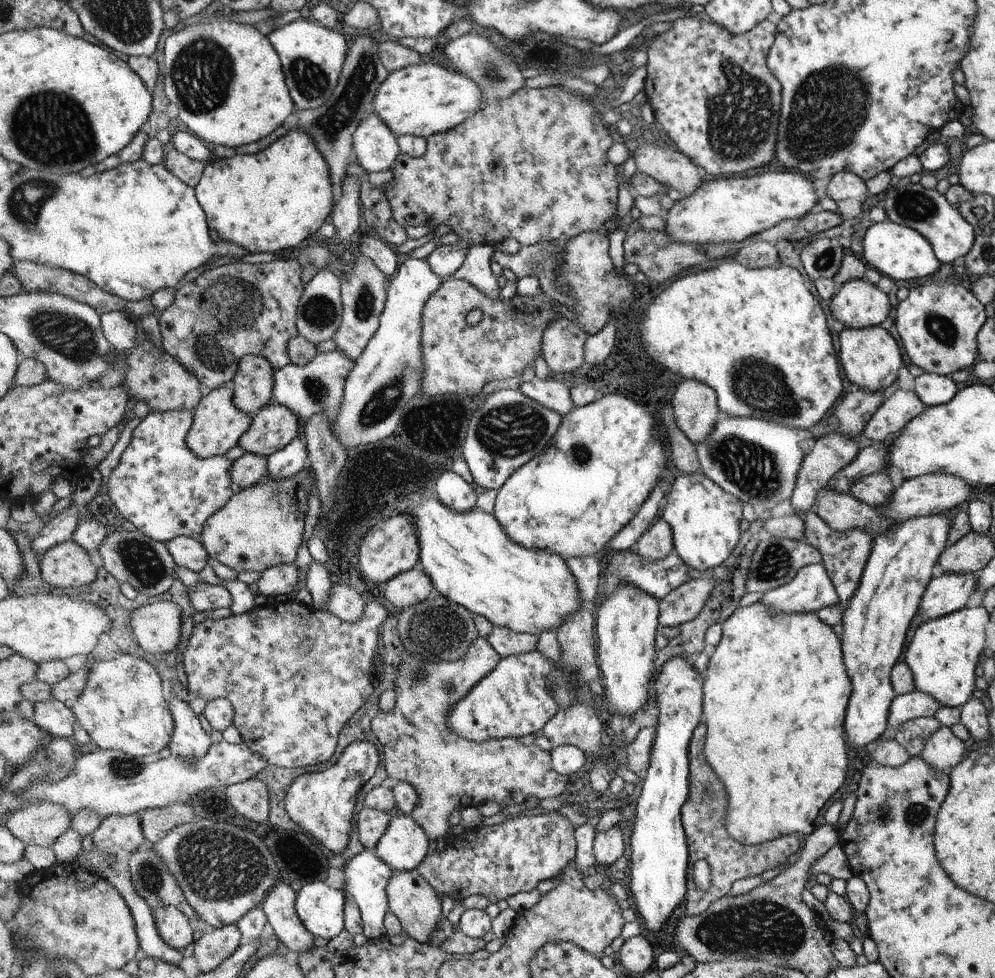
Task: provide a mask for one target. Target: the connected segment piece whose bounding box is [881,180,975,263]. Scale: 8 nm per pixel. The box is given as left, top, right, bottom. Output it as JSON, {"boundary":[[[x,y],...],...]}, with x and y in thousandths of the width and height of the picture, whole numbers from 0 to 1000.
{"boundary":[[[922,184],[909,185],[906,189],[899,190],[894,188],[891,194],[885,211],[889,214],[892,225],[910,232],[915,232],[916,234],[921,234],[929,242],[932,242],[940,257],[941,264],[946,269],[964,268],[970,260],[975,258],[979,249],[980,235],[976,229],[973,229],[972,225],[969,225],[962,211],[956,210],[948,198],[941,193],[932,193]]]}

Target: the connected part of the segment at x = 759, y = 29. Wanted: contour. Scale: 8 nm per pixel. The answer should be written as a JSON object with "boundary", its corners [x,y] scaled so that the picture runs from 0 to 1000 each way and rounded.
{"boundary":[[[773,17],[763,22],[756,31],[745,36],[733,34],[727,30],[726,26],[720,25],[720,21],[711,22],[710,20],[702,20],[702,18],[685,18],[674,22],[675,29],[669,34],[659,35],[660,39],[651,51],[651,63],[649,65],[650,78],[647,84],[648,97],[650,104],[654,106],[658,123],[661,123],[665,131],[669,133],[669,137],[673,143],[679,147],[680,153],[692,160],[696,167],[707,172],[716,180],[730,180],[730,178],[742,178],[742,176],[750,176],[754,172],[764,172],[770,168],[774,168],[778,164],[778,151],[780,151],[780,135],[782,131],[782,117],[784,117],[784,84],[778,80],[779,76],[771,69],[771,60],[774,57],[775,48],[782,39],[782,25],[778,17]]]}

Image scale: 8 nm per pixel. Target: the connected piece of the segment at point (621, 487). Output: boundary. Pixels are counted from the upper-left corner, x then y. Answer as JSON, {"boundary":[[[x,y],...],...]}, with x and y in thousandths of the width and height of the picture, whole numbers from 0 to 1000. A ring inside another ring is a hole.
{"boundary":[[[610,403],[602,405],[602,407],[586,416],[578,416],[566,426],[566,434],[563,436],[559,446],[554,450],[549,460],[543,462],[533,472],[526,474],[509,494],[499,501],[495,527],[506,539],[506,543],[510,545],[511,550],[519,556],[525,557],[530,561],[543,561],[552,565],[559,565],[567,572],[573,570],[597,570],[605,560],[611,558],[614,552],[630,538],[631,535],[641,526],[643,518],[649,513],[654,503],[660,496],[661,489],[665,487],[667,474],[669,474],[669,466],[667,466],[667,458],[665,458],[666,442],[661,442],[661,438],[657,436],[655,425],[647,419],[647,415],[639,413],[637,409],[630,408],[626,403]]]}

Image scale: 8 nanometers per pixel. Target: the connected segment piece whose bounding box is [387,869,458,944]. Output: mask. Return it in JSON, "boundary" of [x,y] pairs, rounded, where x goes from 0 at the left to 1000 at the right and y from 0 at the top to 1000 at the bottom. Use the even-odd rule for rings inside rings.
{"boundary":[[[419,889],[412,892],[396,892],[389,906],[391,930],[402,941],[405,953],[420,963],[429,965],[436,953],[445,950],[447,954],[456,953],[460,948],[450,943],[444,934],[444,923],[434,905],[421,894]]]}

